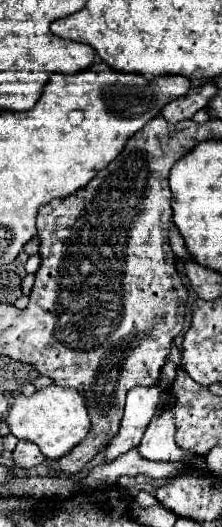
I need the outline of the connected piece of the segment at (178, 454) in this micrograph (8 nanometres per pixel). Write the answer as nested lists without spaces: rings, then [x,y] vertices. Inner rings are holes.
[[[162,390],[156,416],[150,420],[150,426],[138,446],[138,454],[142,458],[160,460],[160,462],[190,462],[192,458],[196,458],[192,452],[178,448],[174,442],[172,406],[174,406],[174,398],[170,398],[170,392]]]

